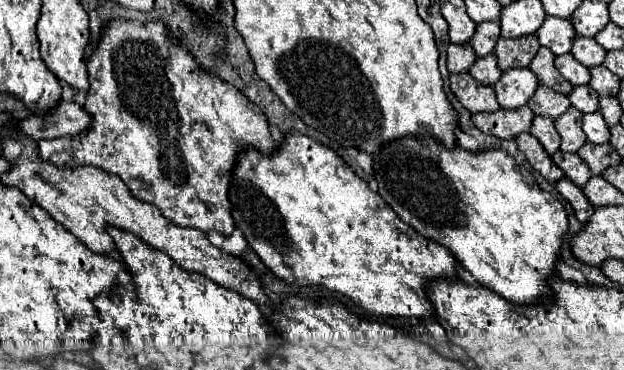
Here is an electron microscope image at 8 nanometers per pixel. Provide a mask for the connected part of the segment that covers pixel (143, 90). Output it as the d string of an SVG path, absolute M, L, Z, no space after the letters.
M117 18L117 20L107 22L103 32L101 32L101 40L97 44L97 50L89 58L87 74L89 74L89 84L91 86L89 86L83 110L91 114L91 124L85 128L85 134L81 132L75 138L65 136L65 138L53 138L53 140L39 140L41 158L47 160L47 162L53 162L57 166L69 164L71 168L83 166L83 164L97 166L97 168L101 168L101 170L105 170L109 174L119 176L127 184L127 188L131 190L133 196L137 196L143 202L155 204L161 210L161 214L167 220L175 222L177 226L189 226L189 228L197 228L197 230L203 230L203 232L215 230L219 234L229 236L233 232L235 224L233 224L233 216L231 216L227 188L229 188L229 178L231 178L239 148L241 146L253 146L253 148L257 148L261 152L271 152L271 150L277 148L277 142L269 134L267 118L263 116L259 106L251 104L251 100L247 100L247 96L243 96L243 92L239 92L235 86L229 86L229 84L225 84L225 80L219 80L219 76L213 76L213 74L205 72L201 68L201 64L197 64L197 60L191 56L191 52L187 52L187 48L183 48L183 44L175 44L175 40L171 40L171 36L167 36L167 26L163 26L161 20L151 20L151 22L141 24L141 22L135 22L135 20Z

